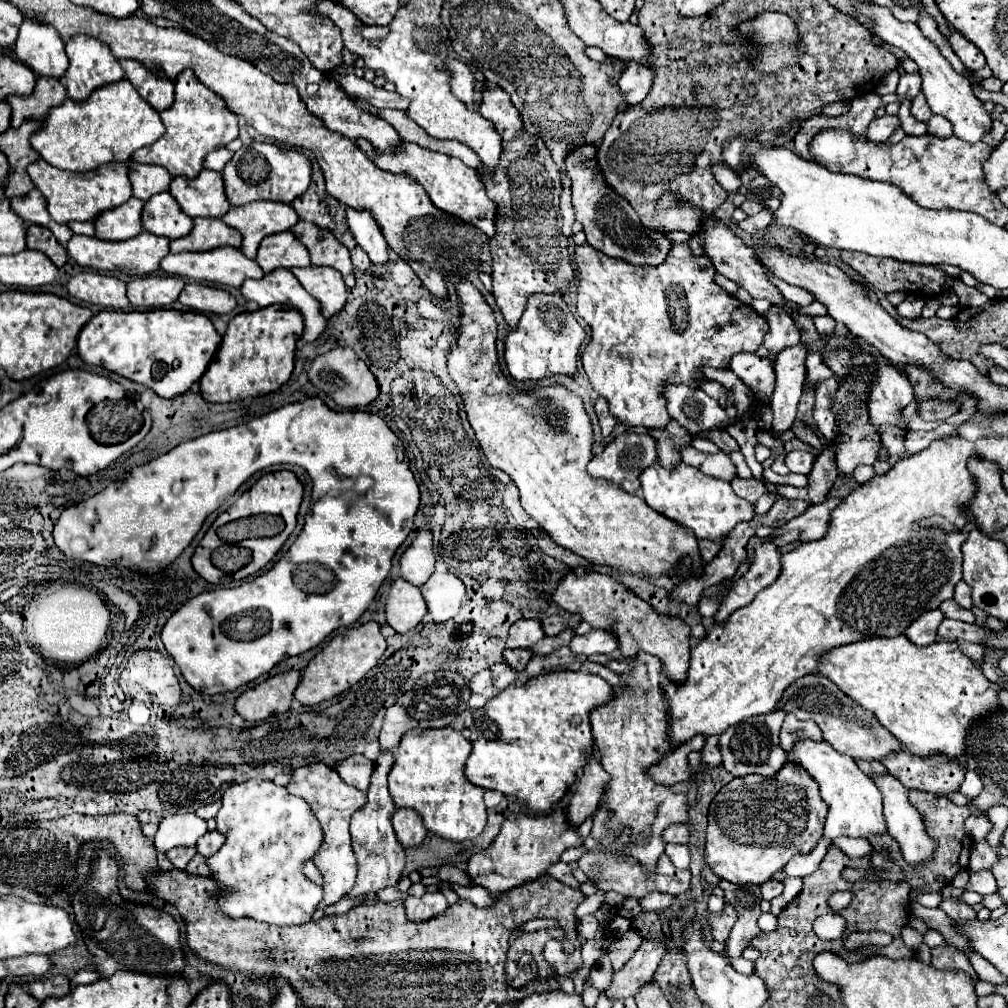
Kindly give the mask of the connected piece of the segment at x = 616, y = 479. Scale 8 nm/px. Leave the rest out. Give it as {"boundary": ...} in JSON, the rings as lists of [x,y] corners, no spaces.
{"boundary":[[[625,432],[617,438],[613,438],[611,444],[605,446],[605,450],[597,456],[591,458],[587,464],[587,472],[597,478],[605,478],[623,490],[637,494],[639,492],[639,476],[645,468],[649,468],[655,462],[655,438],[649,434],[635,434],[635,432]]]}

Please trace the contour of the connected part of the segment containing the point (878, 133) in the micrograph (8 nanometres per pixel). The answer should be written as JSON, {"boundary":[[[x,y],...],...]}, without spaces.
{"boundary":[[[897,116],[873,118],[871,124],[869,124],[869,128],[867,128],[867,136],[869,136],[871,140],[875,140],[875,142],[883,142],[883,140],[887,140],[887,138],[895,132],[895,128],[897,128],[899,124],[901,124],[901,122],[899,122]]]}

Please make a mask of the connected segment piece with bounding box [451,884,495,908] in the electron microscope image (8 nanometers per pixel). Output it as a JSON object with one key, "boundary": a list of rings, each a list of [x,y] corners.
{"boundary":[[[451,884],[451,888],[459,894],[459,898],[469,900],[471,904],[475,904],[479,908],[491,908],[491,904],[495,904],[495,898],[485,888],[479,888],[479,886],[457,886],[457,884]]]}

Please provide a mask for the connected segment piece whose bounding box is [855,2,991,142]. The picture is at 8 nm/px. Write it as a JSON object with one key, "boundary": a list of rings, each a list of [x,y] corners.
{"boundary":[[[855,2],[855,6],[859,8],[861,14],[873,18],[873,22],[875,22],[873,30],[877,32],[877,36],[887,40],[887,44],[893,44],[893,46],[905,50],[909,54],[909,58],[919,64],[921,78],[923,78],[923,94],[927,98],[927,104],[935,114],[945,116],[953,124],[955,136],[961,138],[963,142],[981,140],[983,132],[987,132],[991,128],[991,118],[989,118],[983,102],[975,98],[975,94],[971,90],[971,82],[963,74],[953,70],[953,66],[941,56],[937,44],[931,42],[929,38],[925,38],[917,24],[899,22],[887,8],[881,8],[877,4],[859,4],[859,2]]]}

